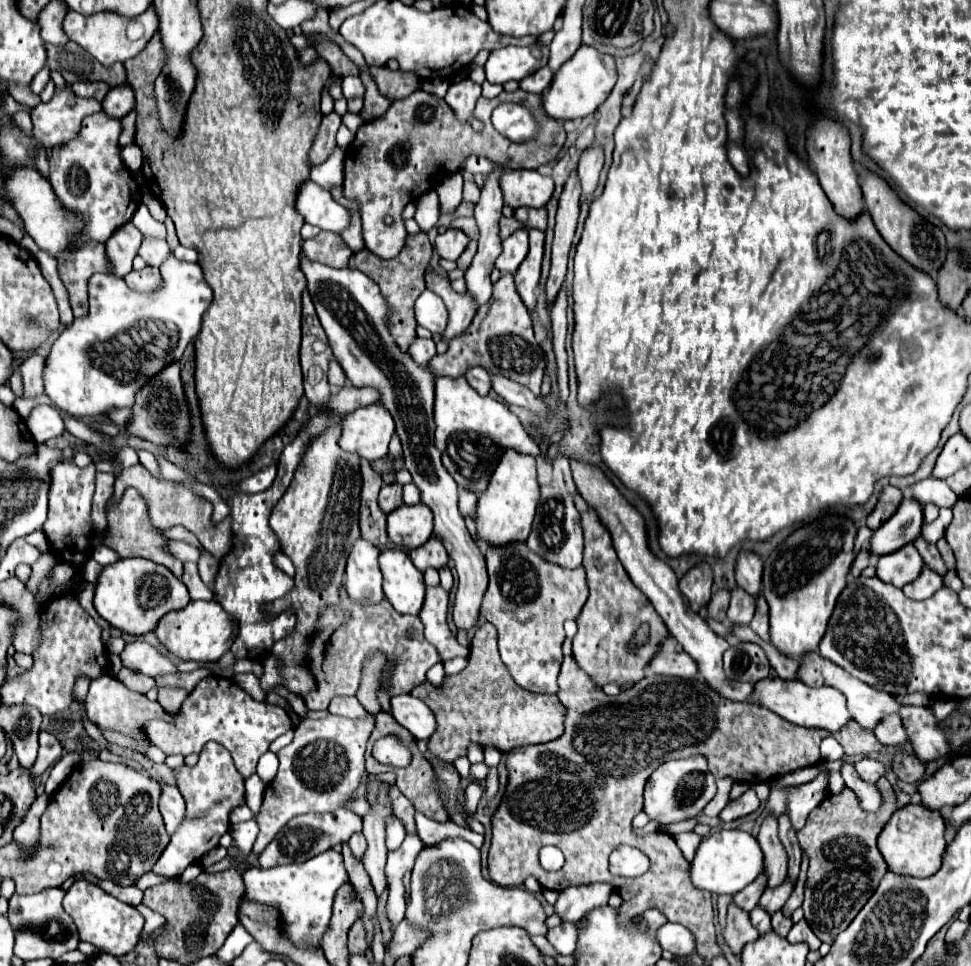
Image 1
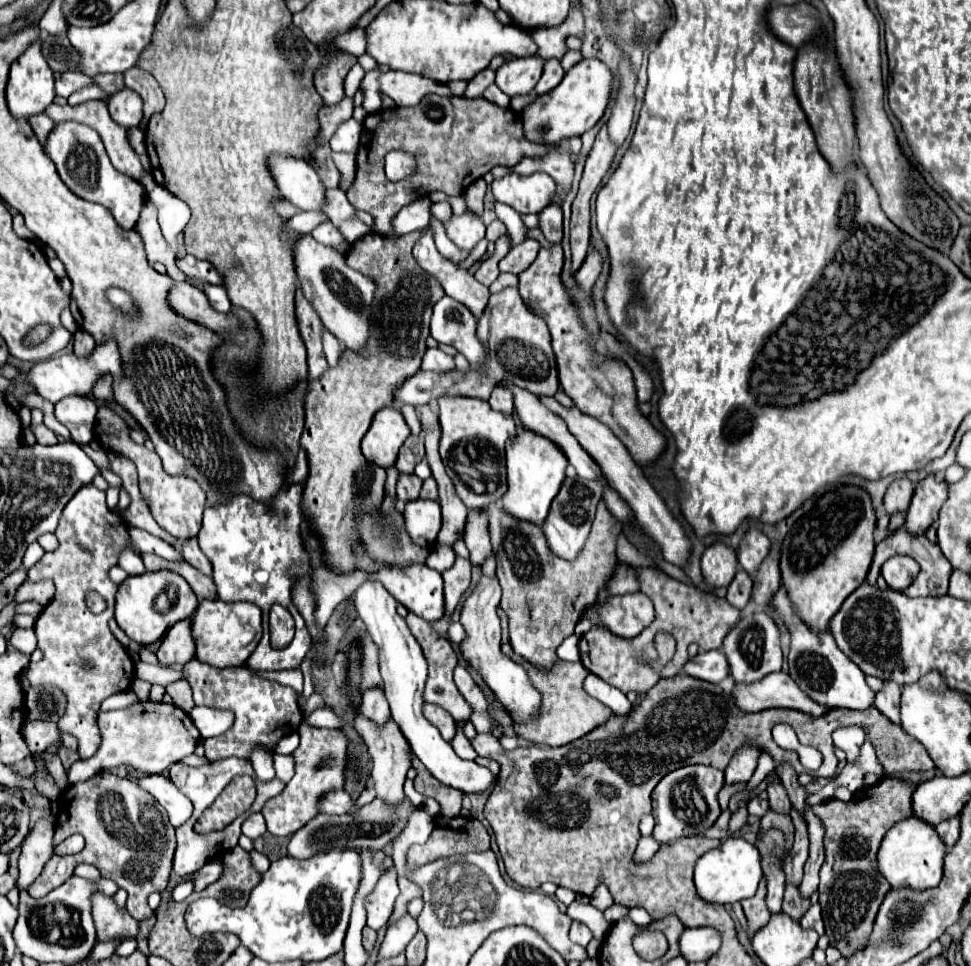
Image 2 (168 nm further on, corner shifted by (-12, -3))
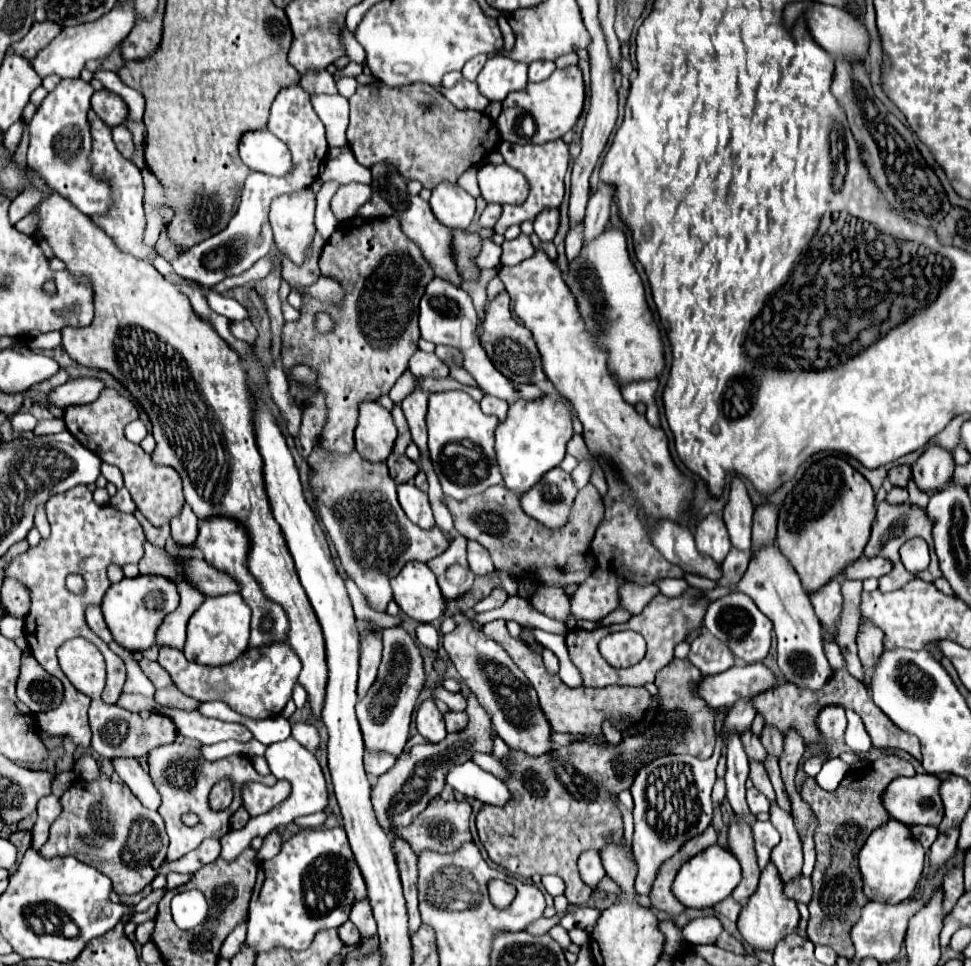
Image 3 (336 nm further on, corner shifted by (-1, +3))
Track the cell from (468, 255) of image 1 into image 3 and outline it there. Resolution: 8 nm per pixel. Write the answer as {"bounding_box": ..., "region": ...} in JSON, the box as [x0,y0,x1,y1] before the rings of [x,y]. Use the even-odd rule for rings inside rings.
{"bounding_box":[478,204,502,228],"region":[[[488,204],[486,210],[482,212],[480,220],[478,220],[478,226],[480,228],[492,228],[496,224],[496,220],[500,218],[500,214],[502,214],[502,206],[500,204]]]}

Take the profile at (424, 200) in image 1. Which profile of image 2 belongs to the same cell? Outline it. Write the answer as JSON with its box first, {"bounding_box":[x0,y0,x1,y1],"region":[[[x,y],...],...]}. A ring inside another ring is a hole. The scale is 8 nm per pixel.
{"bounding_box":[431,220,469,262],"region":[[[431,220],[431,228],[433,228],[433,232],[435,232],[435,244],[437,244],[437,248],[439,248],[439,252],[445,256],[445,258],[449,258],[451,262],[461,262],[461,260],[465,260],[467,256],[469,256],[469,252],[461,252],[449,238],[447,238],[447,234],[445,234],[445,228],[443,228],[443,224],[439,222],[439,220]]]}

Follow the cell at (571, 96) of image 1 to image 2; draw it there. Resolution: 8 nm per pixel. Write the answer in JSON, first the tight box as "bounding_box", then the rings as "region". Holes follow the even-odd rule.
{"bounding_box":[521,58,611,146],"region":[[[595,58],[581,60],[565,74],[565,78],[561,80],[559,86],[555,86],[555,90],[551,90],[549,94],[537,96],[531,104],[523,108],[521,118],[523,118],[525,138],[535,144],[557,146],[563,140],[581,136],[583,132],[591,130],[603,116],[605,106],[609,102],[609,92],[611,92],[609,68]]]}

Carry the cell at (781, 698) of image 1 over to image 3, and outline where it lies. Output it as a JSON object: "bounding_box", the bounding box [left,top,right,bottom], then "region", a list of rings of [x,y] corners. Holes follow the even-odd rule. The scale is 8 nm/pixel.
{"bounding_box":[698,662,778,708],"region":[[[762,662],[736,664],[722,674],[706,676],[698,684],[698,694],[712,708],[720,708],[720,706],[730,708],[738,700],[754,698],[776,686],[778,686],[778,680],[776,680],[774,672],[770,668],[766,668]]]}

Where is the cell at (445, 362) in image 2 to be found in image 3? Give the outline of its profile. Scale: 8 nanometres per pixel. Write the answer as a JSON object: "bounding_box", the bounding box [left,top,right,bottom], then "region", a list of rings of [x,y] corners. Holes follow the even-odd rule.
{"bounding_box":[410,350,448,378],"region":[[[418,350],[410,358],[410,372],[418,378],[422,376],[436,376],[436,378],[446,378],[448,376],[448,366],[434,354],[434,352],[422,352]]]}

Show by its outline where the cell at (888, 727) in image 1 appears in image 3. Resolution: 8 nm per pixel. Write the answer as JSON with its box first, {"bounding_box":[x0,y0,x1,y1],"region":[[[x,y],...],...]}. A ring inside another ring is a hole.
{"bounding_box":[858,622,884,688],"region":[[[862,622],[860,624],[860,630],[858,630],[858,654],[860,654],[860,662],[862,662],[862,668],[864,668],[864,684],[866,688],[870,688],[870,678],[874,676],[874,668],[876,668],[876,662],[878,658],[882,656],[884,648],[882,648],[882,630],[876,628],[874,624],[870,622]]]}

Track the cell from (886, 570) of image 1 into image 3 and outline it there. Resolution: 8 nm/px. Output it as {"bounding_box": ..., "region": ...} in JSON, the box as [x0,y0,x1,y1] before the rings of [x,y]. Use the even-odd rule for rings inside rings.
{"bounding_box":[842,556,892,580],"region":[[[860,556],[854,564],[850,564],[850,568],[846,568],[842,572],[844,578],[852,578],[852,580],[866,580],[866,578],[882,578],[886,572],[890,572],[892,564],[890,560],[882,558],[882,556],[874,556],[874,558],[866,558]]]}

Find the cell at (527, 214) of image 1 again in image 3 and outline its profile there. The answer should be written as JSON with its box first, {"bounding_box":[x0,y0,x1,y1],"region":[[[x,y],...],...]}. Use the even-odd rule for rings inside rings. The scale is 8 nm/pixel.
{"bounding_box":[534,208,558,240],"region":[[[548,208],[546,212],[538,214],[538,220],[534,220],[534,232],[540,240],[552,240],[558,230],[558,210]]]}

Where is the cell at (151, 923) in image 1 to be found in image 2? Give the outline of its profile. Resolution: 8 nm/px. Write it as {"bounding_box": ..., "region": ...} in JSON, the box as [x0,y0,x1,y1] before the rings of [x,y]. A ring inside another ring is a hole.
{"bounding_box":[27,772,175,920],"region":[[[99,772],[97,776],[93,776],[93,778],[85,780],[85,782],[67,786],[59,796],[57,806],[59,806],[57,808],[59,812],[57,812],[57,824],[55,824],[55,844],[63,842],[67,836],[77,832],[77,834],[81,834],[85,838],[85,848],[79,854],[73,854],[73,856],[53,854],[53,858],[49,858],[49,862],[45,864],[45,868],[37,876],[37,880],[27,888],[29,894],[33,898],[41,898],[49,890],[61,886],[73,874],[77,864],[85,862],[85,864],[97,866],[99,860],[105,858],[113,866],[111,868],[97,868],[101,872],[101,876],[117,882],[119,888],[129,892],[127,910],[135,920],[147,920],[153,914],[153,910],[147,904],[147,896],[151,892],[163,892],[167,888],[171,866],[173,866],[173,852],[175,852],[175,828],[169,824],[167,814],[165,814],[165,810],[161,810],[159,802],[151,794],[145,794],[145,790],[141,790],[133,780],[119,778],[119,776],[109,774],[109,772]]]}

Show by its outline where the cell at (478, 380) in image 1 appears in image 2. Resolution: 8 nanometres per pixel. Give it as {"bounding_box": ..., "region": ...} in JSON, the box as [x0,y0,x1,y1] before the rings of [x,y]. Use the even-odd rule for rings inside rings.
{"bounding_box":[489,386,513,414],"region":[[[495,386],[493,394],[489,398],[489,404],[493,410],[499,410],[503,414],[513,414],[513,394],[509,388]]]}

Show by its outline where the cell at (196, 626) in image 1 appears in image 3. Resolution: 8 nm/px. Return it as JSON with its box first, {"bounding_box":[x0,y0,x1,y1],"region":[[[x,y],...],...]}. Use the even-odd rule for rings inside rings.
{"bounding_box":[184,594,250,666],"region":[[[224,594],[216,598],[204,598],[200,608],[188,622],[188,640],[184,656],[190,662],[206,666],[224,666],[234,662],[248,648],[250,636],[250,608],[238,594]]]}

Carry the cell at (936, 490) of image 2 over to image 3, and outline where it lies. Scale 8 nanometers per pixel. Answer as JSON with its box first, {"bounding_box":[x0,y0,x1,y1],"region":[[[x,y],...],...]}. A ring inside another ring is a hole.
{"bounding_box":[912,446,954,494],"region":[[[928,446],[912,466],[912,480],[926,494],[942,490],[952,480],[952,474],[954,474],[952,454],[940,446]]]}

